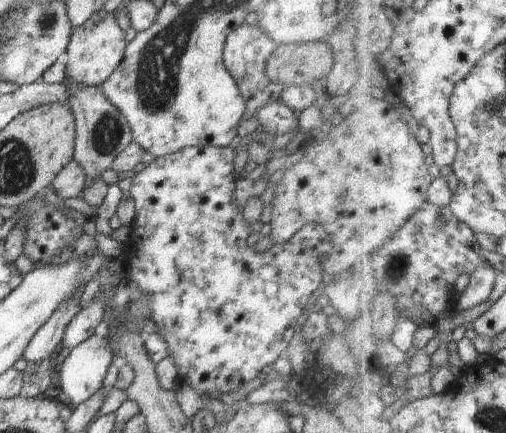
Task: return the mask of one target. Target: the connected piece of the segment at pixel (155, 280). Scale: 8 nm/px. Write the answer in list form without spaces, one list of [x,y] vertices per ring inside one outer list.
[[[189,146],[172,154],[157,158],[139,173],[134,173],[131,178],[129,189],[131,199],[133,199],[135,219],[130,227],[130,234],[127,240],[121,244],[122,258],[124,259],[124,276],[129,282],[135,282],[141,293],[148,296],[148,319],[155,323],[155,331],[162,337],[168,345],[173,363],[177,368],[177,380],[189,384],[196,393],[203,397],[219,399],[223,393],[231,393],[239,388],[245,387],[249,381],[255,379],[265,365],[271,365],[277,358],[283,357],[286,349],[290,346],[290,341],[295,332],[295,325],[299,323],[299,317],[303,313],[303,308],[315,291],[321,290],[330,285],[325,271],[325,265],[329,259],[332,245],[330,237],[325,233],[326,229],[318,223],[305,224],[291,239],[284,244],[273,244],[266,251],[258,252],[254,246],[249,246],[245,238],[251,233],[250,224],[243,218],[242,209],[236,204],[234,196],[236,190],[236,173],[234,161],[236,159],[234,150],[229,146],[220,148],[205,146],[204,148]]]

